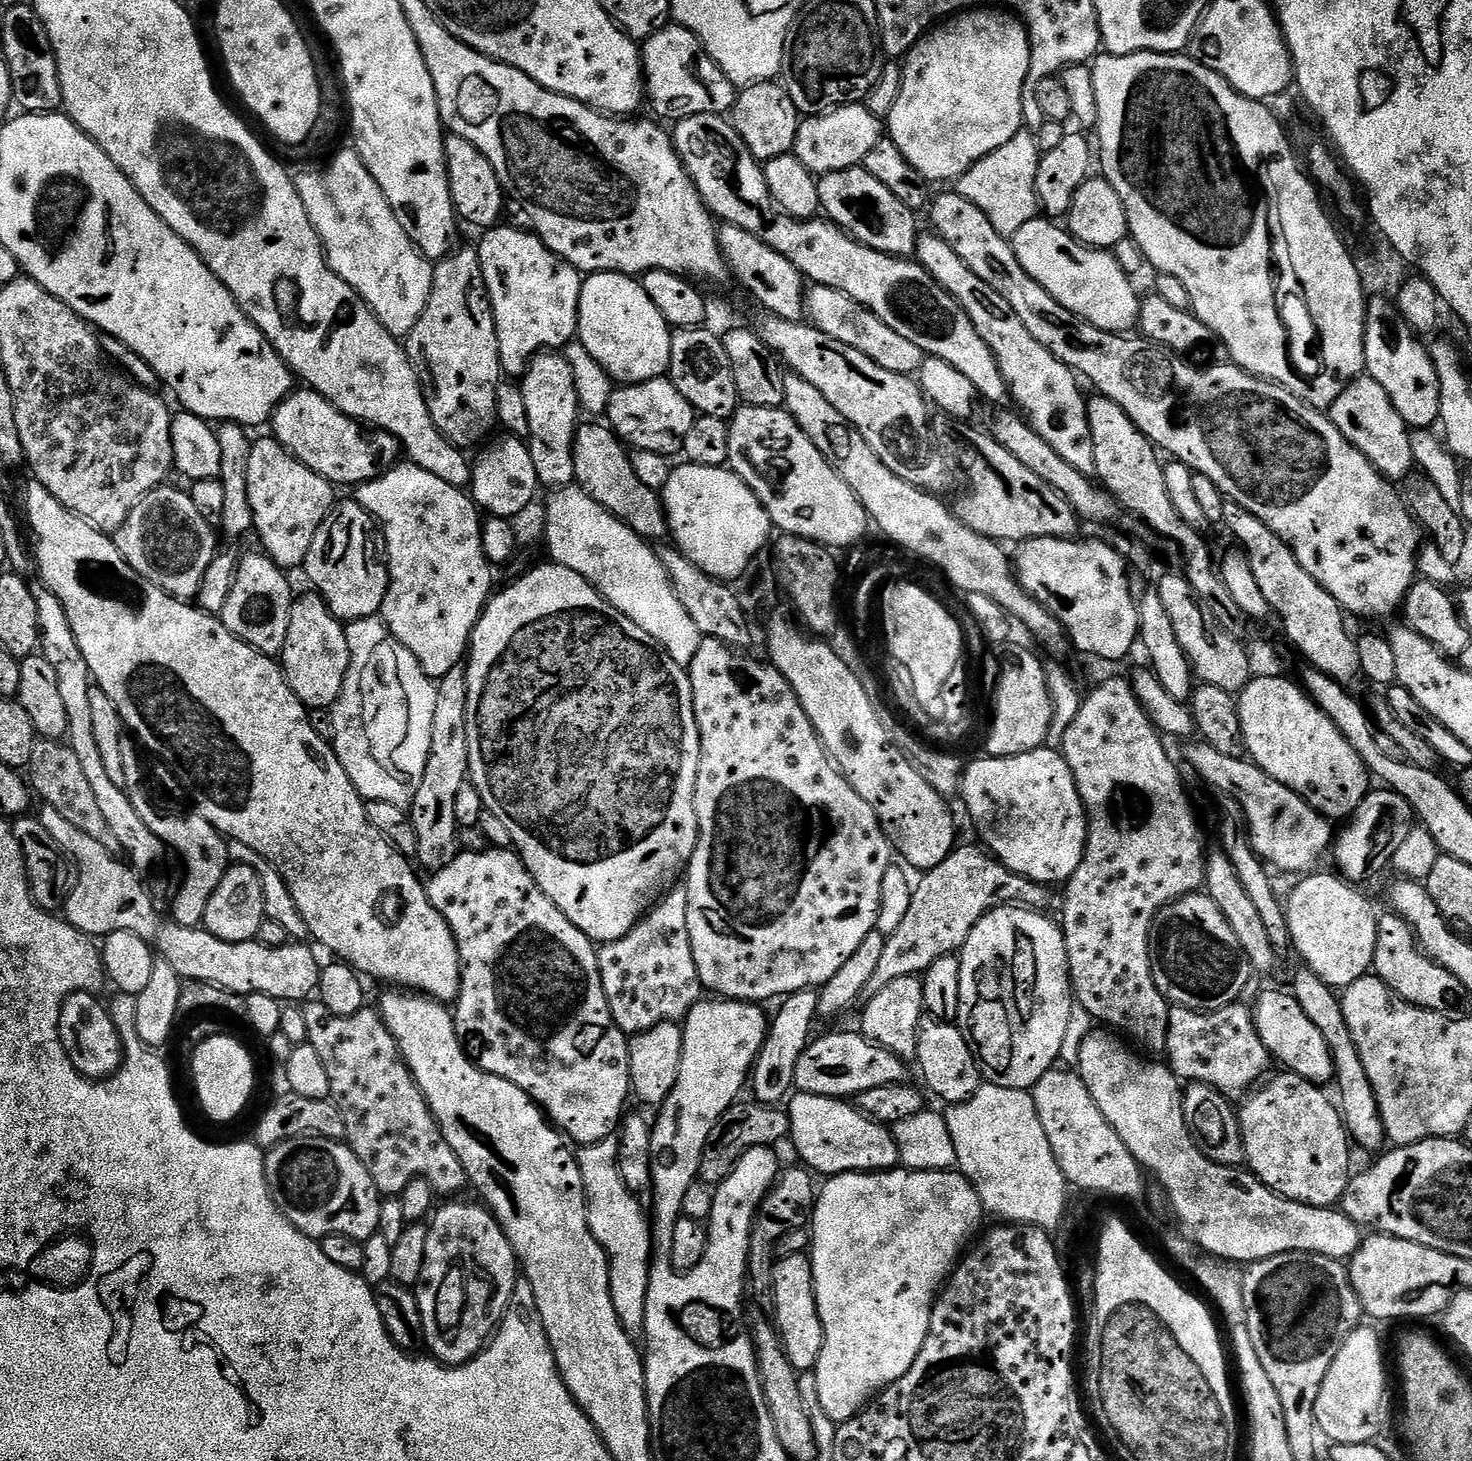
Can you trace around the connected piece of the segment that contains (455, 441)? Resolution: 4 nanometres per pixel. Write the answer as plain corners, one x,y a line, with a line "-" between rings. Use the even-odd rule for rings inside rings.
475,247
460,248
449,251
448,255
443,256
441,260
435,261
432,269
432,289
430,290
430,298
426,310
422,310
422,314
416,323
416,331
414,333
414,341
420,347
420,352
424,355
424,364
428,367
428,372
432,375
432,384
436,387
436,393
431,393
428,400
428,409
432,415
434,426
440,431
446,440
449,440
452,445
461,450
469,450
475,444
483,445
484,439
488,436
488,431
491,428
497,427
496,422
496,391
498,386
502,383
502,373
500,370
500,351
498,350
498,334
496,333
496,323
494,322
494,314
492,313
492,303
488,297
486,290
486,282
482,278
482,266
480,265
480,253

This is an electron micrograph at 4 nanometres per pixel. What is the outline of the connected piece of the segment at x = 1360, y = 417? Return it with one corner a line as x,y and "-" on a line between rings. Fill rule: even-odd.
1361,374
1355,380
1349,380
1326,414
1346,440
1378,469
1381,476
1402,480
1413,469
1415,461
1408,424
1402,414
1394,410
1390,394
1386,394
1386,390
1382,390
1372,376

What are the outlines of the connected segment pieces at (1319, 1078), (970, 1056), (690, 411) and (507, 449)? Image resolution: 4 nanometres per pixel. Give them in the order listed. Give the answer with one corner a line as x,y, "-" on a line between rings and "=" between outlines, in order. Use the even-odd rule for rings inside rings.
1291,991
1264,992
1254,1003
1254,1019
1259,1027
1260,1036
1268,1047
1269,1057
1276,1060
1287,1071
1306,1078
1311,1084
1327,1085
1335,1077
1336,1066
1332,1061
1330,1046
1322,1038
1318,1026
1306,1018
1306,1010
1298,1006
=
925,1019
920,1025
915,1063
928,1083
927,1091
945,1100
945,1105
960,1104
975,1094
982,1083
982,1068
965,1033
955,1023
=
671,379
647,380
644,384
626,384
612,393
606,423
629,449
654,450
654,454
672,458
683,453
686,434
694,426
698,413
678,394
=
501,435
501,440
493,448
485,447
472,464
470,495
477,505
488,514
508,514
504,512
524,512
528,503
536,496
536,488
541,487
534,470
534,458
530,458
527,443
521,437

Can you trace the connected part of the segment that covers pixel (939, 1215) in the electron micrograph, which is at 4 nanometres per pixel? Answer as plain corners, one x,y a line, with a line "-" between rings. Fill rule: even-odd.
897,1166
886,1172
844,1172
840,1176
827,1177
823,1183
819,1189
816,1208
812,1212
810,1221
812,1233
810,1259
814,1270
818,1314
822,1318
824,1327
824,1349
814,1369
814,1377
816,1376
816,1396
820,1399
821,1406
824,1407
821,1408
823,1415
833,1422
843,1422
863,1412
885,1388
898,1382
898,1378
902,1378
902,1374
906,1374
910,1366
914,1366
914,1358
918,1358
928,1337
932,1305
935,1304
937,1296
940,1295
946,1281
951,1277
958,1261
965,1255
966,1249
973,1243
977,1233
981,1231
980,1219
986,1216
986,1209
978,1198
976,1188
956,1170
913,1172
903,1166

